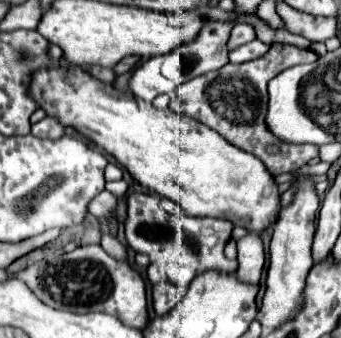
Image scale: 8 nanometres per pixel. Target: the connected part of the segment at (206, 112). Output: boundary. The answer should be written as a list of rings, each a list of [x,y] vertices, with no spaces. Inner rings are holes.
[[[273,44],[269,52],[257,60],[245,64],[225,64],[221,70],[207,72],[199,78],[193,78],[191,82],[185,82],[183,86],[177,88],[177,96],[171,100],[169,106],[201,124],[207,124],[233,146],[249,154],[255,154],[273,176],[299,170],[309,160],[317,158],[319,148],[313,144],[301,144],[301,146],[285,144],[267,130],[265,126],[267,82],[291,66],[307,64],[315,60],[317,56],[311,50],[301,50],[291,44]]]

